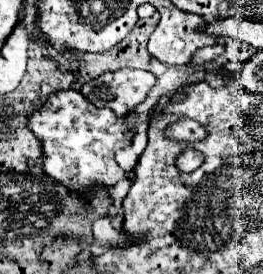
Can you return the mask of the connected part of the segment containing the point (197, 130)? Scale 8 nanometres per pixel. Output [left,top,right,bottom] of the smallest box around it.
[163,117,207,143]

